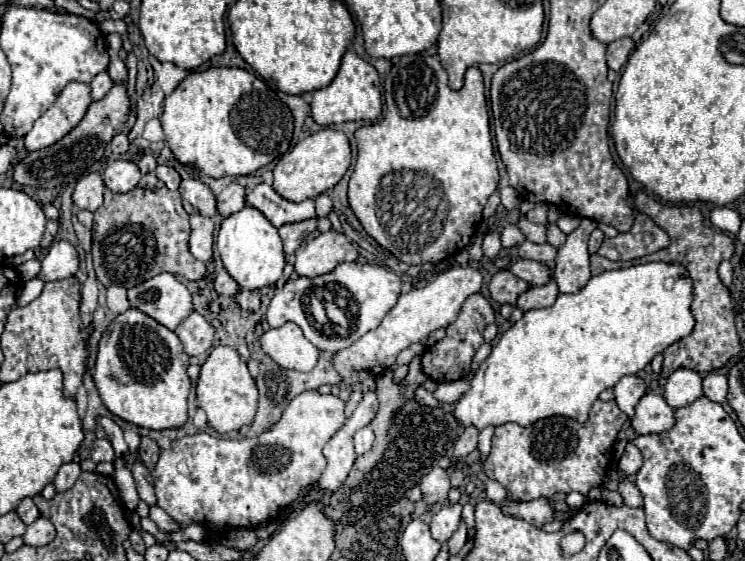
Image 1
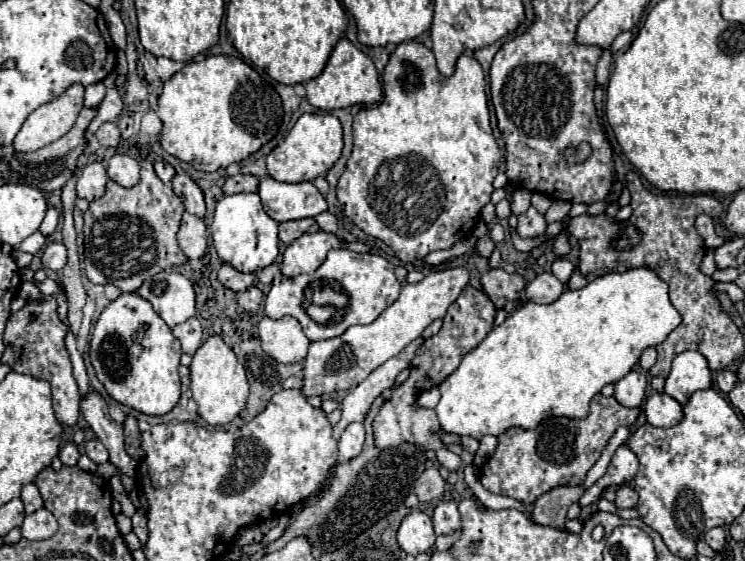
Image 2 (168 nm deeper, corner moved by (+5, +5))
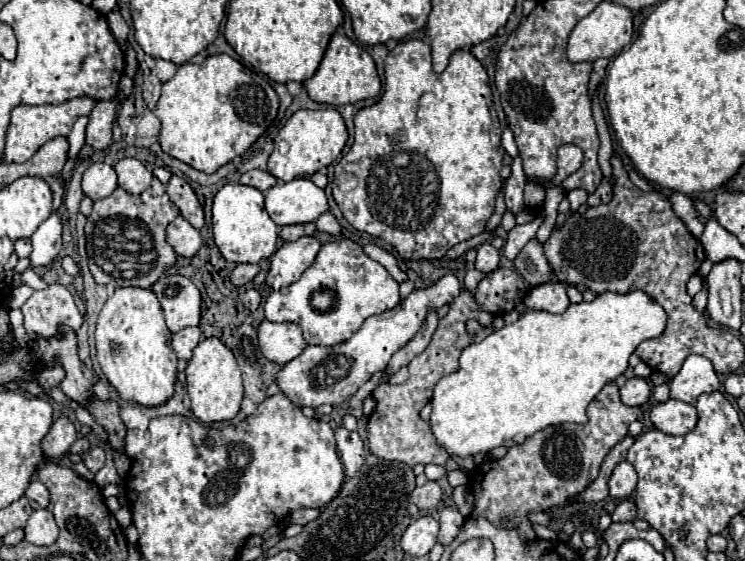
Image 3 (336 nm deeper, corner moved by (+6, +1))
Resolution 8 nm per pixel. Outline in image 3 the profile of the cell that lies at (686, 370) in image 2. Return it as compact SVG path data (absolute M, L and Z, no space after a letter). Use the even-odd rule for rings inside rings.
M690 355L680 373L670 381L670 397L694 405L698 395L718 391L720 381L712 363L702 355Z

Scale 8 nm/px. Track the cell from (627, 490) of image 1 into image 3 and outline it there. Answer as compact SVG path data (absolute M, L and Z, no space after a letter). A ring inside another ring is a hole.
M622 499L612 513L612 521L618 523L618 521L632 521L632 519L636 519L636 505L632 499Z

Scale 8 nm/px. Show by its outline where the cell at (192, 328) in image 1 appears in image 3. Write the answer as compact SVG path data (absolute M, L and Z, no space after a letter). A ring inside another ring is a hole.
M186 327L186 329L178 331L178 333L174 333L172 349L176 351L178 359L190 361L192 359L192 351L200 343L200 339L202 339L202 331L198 327Z

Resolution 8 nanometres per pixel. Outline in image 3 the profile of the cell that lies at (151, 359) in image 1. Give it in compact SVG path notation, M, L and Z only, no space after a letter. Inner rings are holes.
M118 287L116 293L104 303L98 315L98 325L96 325L96 359L108 383L118 391L122 401L140 403L144 407L160 407L174 395L178 359L170 347L170 339L172 339L172 333L164 323L162 307L150 289Z

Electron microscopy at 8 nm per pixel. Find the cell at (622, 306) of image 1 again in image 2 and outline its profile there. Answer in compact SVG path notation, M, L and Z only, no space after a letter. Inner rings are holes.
M643 267L625 273L607 273L579 291L565 289L551 305L527 301L469 351L461 365L439 385L441 399L435 413L441 429L459 437L481 439L483 435L499 437L511 427L535 429L539 421L547 417L585 419L589 401L607 383L617 383L625 377L637 363L641 351L663 343L679 323L681 315L669 301L667 283L663 283L655 271Z

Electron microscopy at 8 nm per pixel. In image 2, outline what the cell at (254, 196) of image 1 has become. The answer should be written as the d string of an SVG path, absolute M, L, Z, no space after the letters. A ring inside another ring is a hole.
M267 177L259 183L263 209L275 221L293 221L315 217L327 211L327 201L311 181L301 183L281 183Z

